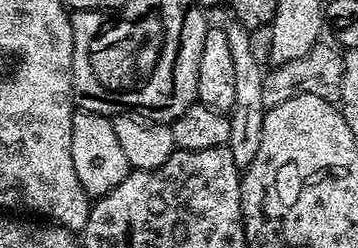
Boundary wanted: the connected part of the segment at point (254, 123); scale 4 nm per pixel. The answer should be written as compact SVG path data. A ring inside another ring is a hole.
M236 21L230 24L225 27L225 32L227 41L231 44L231 61L235 64L235 105L232 111L228 112L231 137L227 146L235 165L238 169L244 169L251 165L251 161L255 161L259 145L263 142L263 121L267 110L263 105L263 81L267 71L255 61L257 51L249 40L250 32Z

